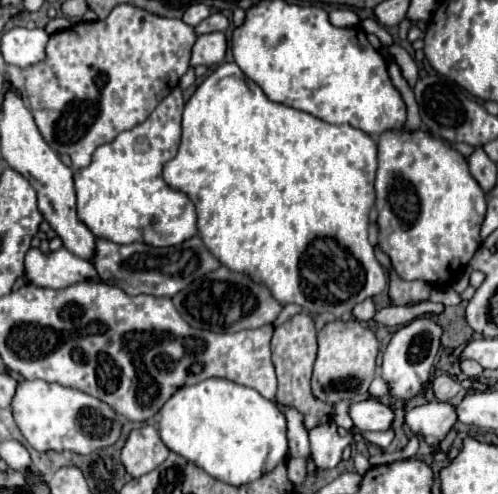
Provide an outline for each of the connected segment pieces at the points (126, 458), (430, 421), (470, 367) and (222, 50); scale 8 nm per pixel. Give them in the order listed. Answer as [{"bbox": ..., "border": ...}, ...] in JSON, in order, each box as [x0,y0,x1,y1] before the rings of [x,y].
[{"bbox":[122,426,170,478],"border":[[[144,426],[130,432],[122,448],[122,464],[132,478],[138,478],[160,466],[168,458],[168,454],[170,450],[160,440],[158,430]]]},{"bbox":[406,402,456,444],"border":[[[430,402],[408,410],[406,424],[414,434],[426,438],[428,444],[438,444],[444,440],[448,430],[456,422],[456,408],[450,402]]]},{"bbox":[460,360,482,378],"border":[[[462,360],[462,362],[460,362],[460,368],[462,368],[462,372],[464,372],[468,378],[476,378],[476,376],[480,376],[480,372],[482,372],[482,366],[480,366],[478,362],[474,362],[474,360]]]},{"bbox":[192,32,226,66],"border":[[[212,32],[212,34],[202,34],[198,36],[194,50],[192,50],[192,66],[204,64],[204,66],[216,66],[222,64],[226,54],[226,36],[222,32]]]}]

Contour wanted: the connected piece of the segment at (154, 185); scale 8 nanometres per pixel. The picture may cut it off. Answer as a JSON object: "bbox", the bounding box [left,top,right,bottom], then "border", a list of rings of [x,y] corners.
{"bbox":[74,88,196,246],"border":[[[174,88],[142,124],[118,134],[114,142],[98,146],[90,166],[74,172],[74,188],[78,196],[78,220],[86,224],[96,238],[104,238],[116,244],[144,242],[150,246],[176,246],[196,234],[194,204],[188,200],[184,192],[166,186],[162,178],[162,164],[172,160],[180,146],[182,110],[184,110],[182,90]]]}

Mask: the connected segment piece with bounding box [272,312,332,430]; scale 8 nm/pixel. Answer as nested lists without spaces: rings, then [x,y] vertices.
[[[300,312],[294,318],[290,318],[288,322],[284,322],[282,326],[274,328],[272,362],[274,362],[276,374],[278,374],[276,400],[278,400],[278,404],[296,408],[304,418],[306,430],[312,430],[314,426],[318,426],[332,410],[328,404],[324,404],[312,396],[310,378],[312,378],[314,360],[316,360],[316,328],[314,328],[314,320],[310,318],[310,314]]]

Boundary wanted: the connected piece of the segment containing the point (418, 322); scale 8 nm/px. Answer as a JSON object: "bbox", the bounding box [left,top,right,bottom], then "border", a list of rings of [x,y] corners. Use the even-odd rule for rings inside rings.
{"bbox":[382,318,442,404],"border":[[[416,318],[414,322],[410,322],[408,326],[404,326],[402,330],[398,330],[392,340],[388,342],[384,356],[382,356],[382,378],[388,384],[388,396],[394,396],[398,400],[402,400],[404,404],[410,402],[414,396],[420,394],[420,390],[424,388],[424,384],[430,378],[432,372],[432,364],[436,358],[436,352],[440,348],[440,336],[442,336],[442,328],[436,326],[436,322],[432,318]]]}

